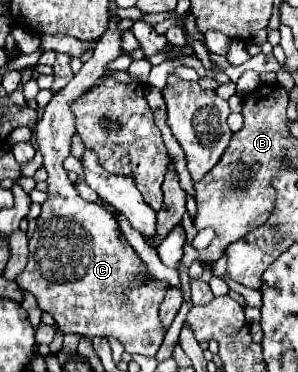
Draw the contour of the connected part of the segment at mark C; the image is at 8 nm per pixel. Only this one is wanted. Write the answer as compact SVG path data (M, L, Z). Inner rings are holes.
M112 16L110 28L98 40L92 58L84 62L80 72L50 100L36 124L38 148L48 170L50 198L42 204L42 214L38 218L40 234L34 234L34 240L30 240L28 264L16 282L22 290L36 296L40 310L52 314L62 334L80 334L86 338L114 336L130 354L156 356L166 336L166 328L158 318L158 306L164 300L168 282L156 280L146 272L134 248L122 242L122 232L114 216L104 206L82 200L62 168L64 158L70 154L70 138L76 132L70 106L106 72L106 64L120 56L122 32L118 32L118 24L120 18ZM52 220L58 222L54 232L50 232Z

